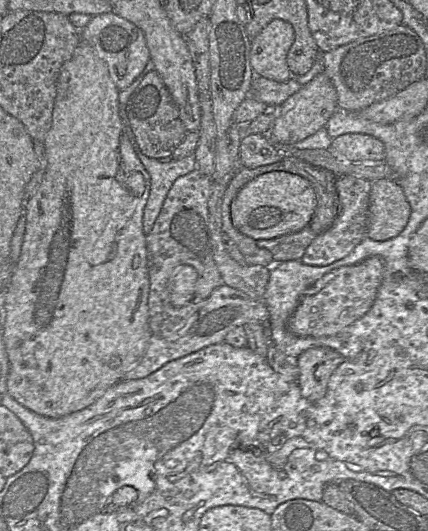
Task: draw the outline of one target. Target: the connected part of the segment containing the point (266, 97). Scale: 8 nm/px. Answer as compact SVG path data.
M319 54L311 69L303 76L291 77L285 82L254 76L250 96L269 106L280 106L321 72L323 72L323 60L322 55Z

